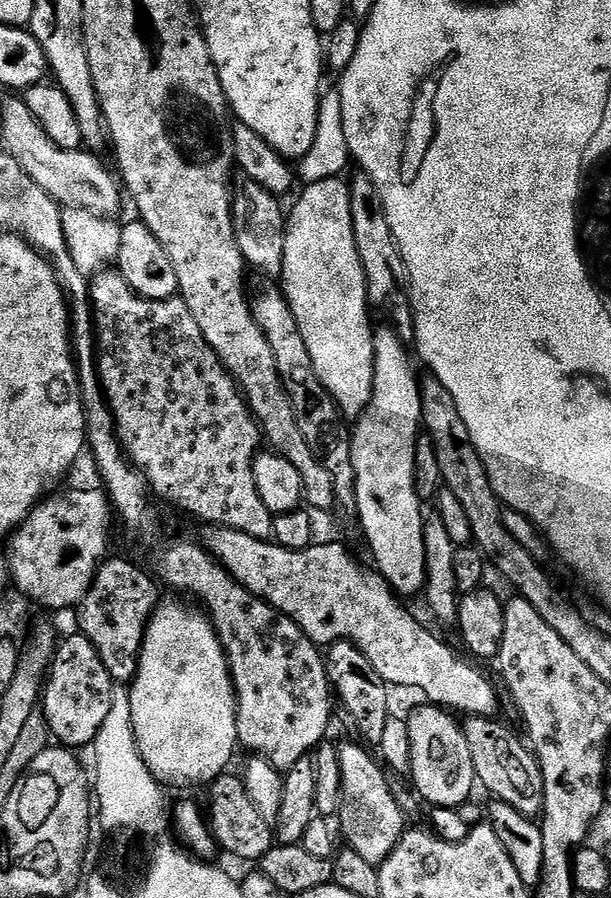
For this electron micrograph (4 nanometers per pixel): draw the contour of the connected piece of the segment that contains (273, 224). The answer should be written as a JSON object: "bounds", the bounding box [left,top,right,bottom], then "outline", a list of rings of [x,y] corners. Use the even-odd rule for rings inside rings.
{"bounds":[231,174,286,278],"outline":[[[240,174],[231,181],[232,191],[232,221],[234,222],[234,234],[238,242],[238,250],[244,255],[245,261],[264,278],[280,278],[284,275],[284,255],[286,254],[286,212],[280,209],[281,201],[267,192],[262,186],[258,186],[250,177]]]}

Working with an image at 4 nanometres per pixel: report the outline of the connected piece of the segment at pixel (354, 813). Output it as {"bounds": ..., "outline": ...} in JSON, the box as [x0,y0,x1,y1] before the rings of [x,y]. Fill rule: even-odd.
{"bounds":[338,743,406,866],"outline":[[[355,743],[339,745],[344,791],[344,803],[340,805],[338,813],[340,835],[343,843],[354,850],[354,854],[359,854],[366,858],[366,862],[379,866],[391,854],[397,842],[404,837],[406,814],[400,809],[393,785],[388,785],[389,777],[381,761],[373,753],[372,757],[368,753],[371,751],[363,743]]]}

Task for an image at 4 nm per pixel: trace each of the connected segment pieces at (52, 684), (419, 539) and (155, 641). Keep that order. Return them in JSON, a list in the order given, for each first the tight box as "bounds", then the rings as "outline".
[{"bounds":[42,634,114,750],"outline":[[[73,634],[69,640],[59,641],[42,688],[42,716],[44,712],[49,730],[60,739],[57,741],[61,745],[80,750],[83,744],[91,745],[95,741],[102,722],[110,715],[113,687],[114,681],[106,666],[102,666],[98,650],[94,650],[86,637]]]},{"bounds":[352,326,426,598],"outline":[[[380,326],[375,329],[374,335],[372,337],[372,341],[374,342],[374,386],[372,387],[372,393],[370,394],[370,402],[364,408],[363,414],[358,417],[355,421],[354,427],[352,428],[352,461],[354,462],[354,474],[356,475],[356,515],[358,517],[358,524],[361,524],[364,527],[364,536],[368,539],[368,548],[372,551],[372,556],[376,559],[376,564],[374,564],[375,571],[379,572],[381,576],[384,577],[385,582],[391,586],[393,592],[396,593],[397,596],[401,598],[407,598],[407,596],[412,596],[415,594],[423,593],[424,590],[424,575],[426,574],[426,554],[424,553],[424,519],[422,518],[422,514],[420,513],[420,505],[421,501],[418,498],[418,494],[414,490],[414,450],[416,449],[416,440],[422,434],[422,417],[420,414],[420,389],[422,387],[421,381],[418,379],[416,381],[416,372],[412,369],[412,360],[413,357],[410,355],[408,357],[408,352],[406,349],[405,341],[401,340],[399,336],[396,335],[396,332],[391,326]]]},{"bounds":[128,600,238,788],"outline":[[[176,600],[169,604],[157,603],[144,632],[136,679],[128,693],[134,734],[146,766],[161,785],[173,784],[176,788],[211,785],[213,780],[229,771],[228,763],[238,752],[236,687],[232,684],[232,671],[228,669],[228,655],[224,653],[211,619],[199,607],[188,604],[179,604]]]}]

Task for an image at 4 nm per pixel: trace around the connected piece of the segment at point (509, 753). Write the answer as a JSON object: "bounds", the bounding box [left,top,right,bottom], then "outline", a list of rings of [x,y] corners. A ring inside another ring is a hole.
{"bounds":[463,716,544,818],"outline":[[[470,716],[463,721],[464,737],[466,746],[470,746],[470,758],[474,762],[476,779],[479,787],[485,788],[490,795],[499,803],[506,806],[514,806],[518,814],[526,814],[533,818],[539,817],[544,810],[544,779],[540,763],[536,761],[535,755],[530,751],[529,745],[523,739],[520,740],[504,724],[499,724],[499,719],[486,716]]]}

